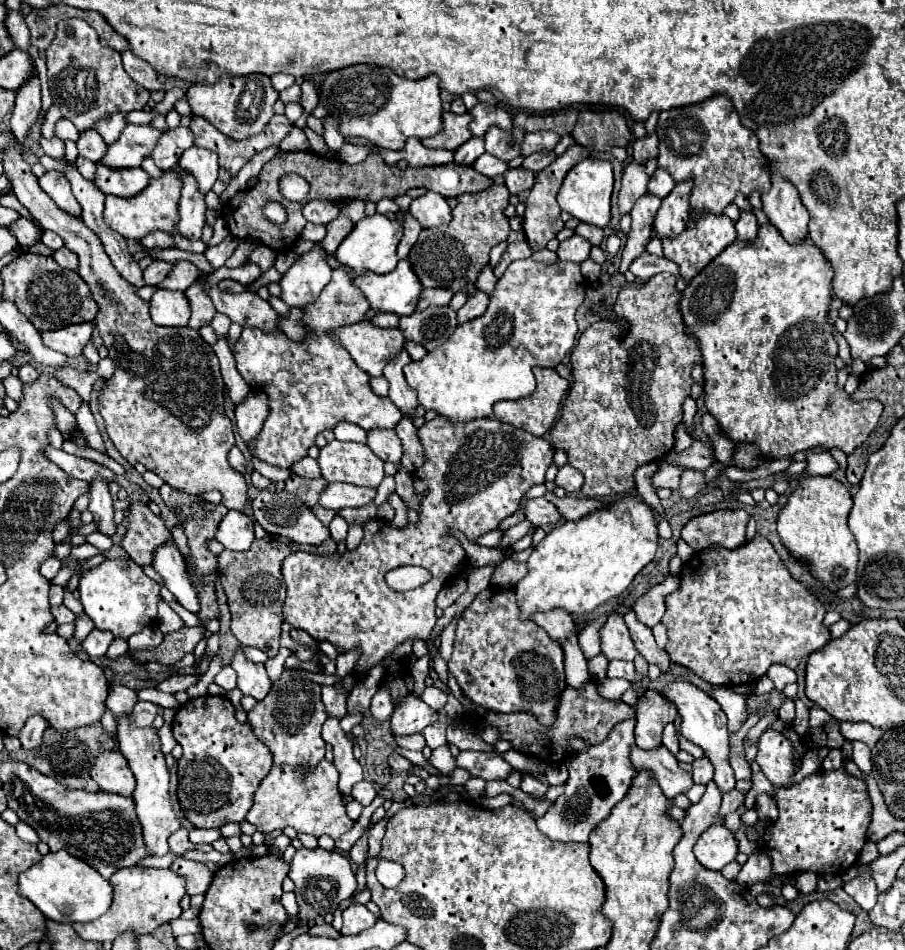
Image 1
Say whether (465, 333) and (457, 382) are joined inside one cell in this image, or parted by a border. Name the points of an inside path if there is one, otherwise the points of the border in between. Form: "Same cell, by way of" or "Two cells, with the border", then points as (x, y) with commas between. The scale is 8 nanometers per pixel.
Same cell, by way of (461, 358)

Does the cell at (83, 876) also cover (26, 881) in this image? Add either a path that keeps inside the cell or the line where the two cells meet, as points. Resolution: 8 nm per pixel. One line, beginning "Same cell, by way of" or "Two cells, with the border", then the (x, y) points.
Same cell, by way of (47, 879)

